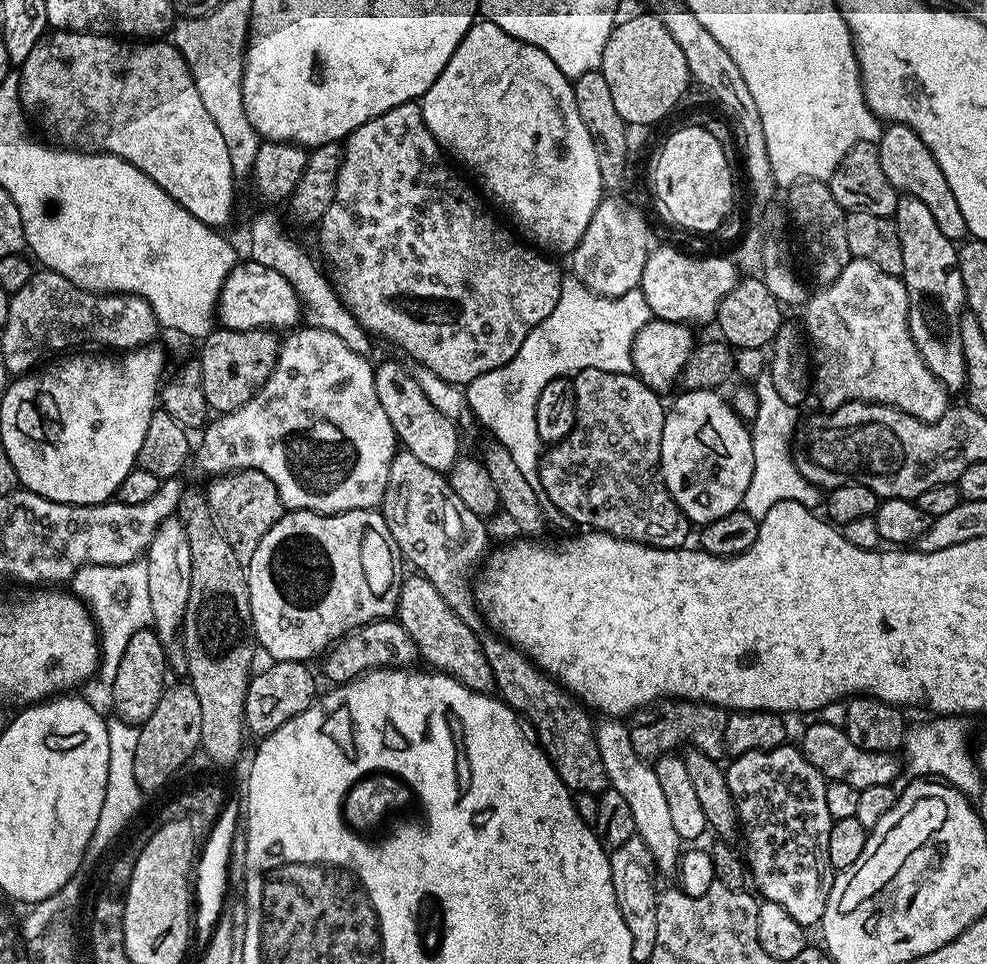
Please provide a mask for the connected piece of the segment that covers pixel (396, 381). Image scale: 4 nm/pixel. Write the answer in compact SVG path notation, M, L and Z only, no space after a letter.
M396 364L375 365L374 390L378 390L378 402L382 402L382 410L386 410L386 418L390 418L390 426L394 426L403 451L414 454L414 458L430 466L430 470L447 474L462 452L460 436L456 433L457 421L436 410L430 398L422 394L415 375Z

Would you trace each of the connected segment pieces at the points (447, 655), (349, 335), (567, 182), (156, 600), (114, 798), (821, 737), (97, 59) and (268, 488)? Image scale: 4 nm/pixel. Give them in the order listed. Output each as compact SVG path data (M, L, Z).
M412 574L409 580L407 577L401 583L395 619L400 621L406 634L410 634L416 644L419 659L425 660L429 669L445 672L450 678L475 692L491 693L495 689L494 674L490 670L490 662L486 662L477 629L466 626L466 622L462 622L462 618L458 618L454 610L450 610L442 594L434 590L426 577Z
M273 209L255 216L248 230L248 256L254 262L277 270L290 284L299 296L301 313L305 325L309 328L329 330L346 342L359 356L371 357L373 339L365 331L339 297L337 289L331 284L329 277L318 270L315 262L284 232L280 220Z
M480 18L470 26L470 30L462 38L462 42L458 42L458 50L454 50L450 62L446 62L446 70L442 70L442 74L438 74L434 86L430 86L430 90L426 90L426 94L419 101L422 118L426 122L430 134L434 134L434 138L440 143L441 149L453 161L461 160L484 183L485 190L514 219L536 220L536 233L533 234L531 243L548 254L556 254L552 252L571 254L576 249L582 234L586 234L586 226L590 226L590 218L594 218L594 210L600 205L602 193L605 191L602 174L598 174L598 154L594 150L590 130L586 130L586 122L582 122L582 114L578 114L578 102L574 98L572 85L573 81L564 76L562 70L558 70L558 66L554 66L550 54L546 54L538 46L530 46L526 42L506 34L506 30L502 30L502 26L494 26L494 22Z
M173 514L158 526L154 538L150 542L146 553L146 563L149 568L149 610L151 623L154 625L160 639L171 641L172 635L177 635L184 623L184 611L186 602L190 602L190 546L186 542L186 530L182 526L179 515Z
M122 719L108 720L108 733L110 734L110 774L106 786L106 798L102 798L102 811L98 813L98 826L94 826L94 834L88 843L86 853L89 861L96 860L112 844L115 836L124 832L124 827L140 812L146 800L146 793L140 789L134 778L134 754L138 750L139 727L128 724Z
M821 720L814 721L802 736L800 749L811 764L823 773L829 781L845 780L848 785L862 790L869 786L893 785L902 770L896 756L891 752L866 751L862 747L854 746L847 732L843 728L830 726Z
M49 31L44 39L38 42L38 46L34 46L34 50L30 50L30 58L26 58L26 62L19 69L20 104L25 113L34 121L35 127L37 124L46 135L53 136L56 139L53 141L57 145L69 150L106 152L110 156L117 156L130 162L135 168L142 170L142 174L146 174L151 180L158 182L158 186L162 186L162 190L166 190L166 194L170 194L170 198L174 198L176 204L190 210L190 214L194 214L194 218L198 218L198 222L215 230L224 230L232 220L232 207L236 204L236 184L238 184L237 177L232 174L230 153L226 151L226 142L222 139L221 132L218 131L218 125L211 120L210 114L206 111L206 105L198 95L198 86L194 86L194 78L182 58L182 54L175 44L160 43L164 42L129 42L124 38L113 38L108 34L94 32Z
M241 468L234 472L225 472L223 476L217 476L211 481L212 485L206 488L208 505L212 511L212 517L220 527L220 532L230 542L230 550L234 550L234 555L238 557L238 562L248 565L250 558L254 558L254 550L258 550L258 542L266 538L266 530L274 526L282 515L282 505L280 495L262 474L253 468Z

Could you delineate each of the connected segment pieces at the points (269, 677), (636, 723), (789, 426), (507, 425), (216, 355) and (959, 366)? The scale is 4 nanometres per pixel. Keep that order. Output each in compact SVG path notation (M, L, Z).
M277 660L269 663L269 668L264 668L249 679L244 703L244 722L249 733L256 738L269 736L278 726L290 722L302 710L306 710L317 699L316 680L307 663L298 660Z
M669 698L633 712L630 717L630 742L643 760L655 761L656 757L675 753L685 746L697 748L711 760L723 761L726 753L726 722L729 713L725 709L706 704L703 700L678 700Z
M737 348L736 358L737 377L744 382L754 382L757 394L758 410L750 424L751 446L754 451L754 472L743 496L743 511L755 520L763 520L771 506L794 503L807 508L817 509L822 502L822 492L815 484L802 478L792 460L791 440L799 427L799 409L786 403L780 396L777 380L771 374L769 367L769 353L763 348Z
M565 275L560 281L558 306L554 306L550 318L546 318L530 330L518 354L514 354L510 362L486 374L478 374L478 378L474 378L467 384L466 392L470 397L470 412L473 412L492 431L491 439L495 443L506 446L506 450L510 450L510 458L514 458L514 463L517 464L518 470L522 470L523 475L528 479L539 477L542 445L538 438L536 411L538 410L538 394L542 394L546 382L554 382L554 378L559 376L571 377L587 368L631 373L633 371L632 343L638 330L642 330L642 326L646 326L646 322L651 319L653 319L652 311L650 306L646 306L646 298L640 293L639 288L630 290L621 296L600 296L597 292L590 291L575 276Z
M220 326L203 337L204 349L200 352L198 363L202 370L202 390L206 390L206 402L213 413L223 414L240 408L255 392L258 392L270 378L280 353L280 340L275 331L267 328L254 330L230 330Z
M901 195L895 214L898 242L902 242L902 277L908 295L908 325L926 366L949 393L967 385L966 358L962 354L960 316L966 310L964 283L957 245L934 222L934 214L918 198Z

